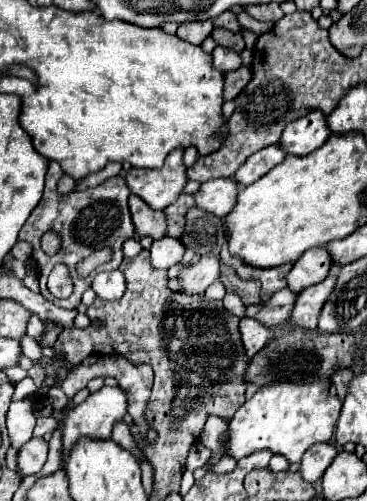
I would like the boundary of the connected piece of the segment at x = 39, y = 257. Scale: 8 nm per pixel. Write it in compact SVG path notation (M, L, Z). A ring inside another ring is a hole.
M56 162L48 164L48 172L46 172L46 188L44 188L44 196L40 200L40 204L32 210L30 218L26 220L26 224L20 230L20 240L26 240L32 244L34 254L32 258L36 260L36 264L40 266L40 288L42 288L42 296L50 302L54 302L60 308L66 310L74 310L78 308L78 304L82 302L82 294L92 288L92 280L80 280L76 276L76 262L80 262L82 258L86 258L88 254L92 254L94 250L100 250L104 246L112 246L114 248L114 256L108 262L108 266L104 266L102 270L116 270L122 264L122 244L128 238L134 238L134 224L132 224L132 216L130 216L130 208L128 208L128 196L130 196L130 188L126 186L126 180L122 176L114 176L104 180L102 184L94 186L94 188L86 188L86 190L72 190L68 194L60 194L58 192L58 180L62 178L62 168ZM46 230L58 230L62 234L62 248L56 256L48 256L42 252L40 248L40 236ZM64 262L68 266L68 270L72 272L74 278L74 292L70 298L66 300L58 300L54 298L48 288L46 288L46 280L50 270L58 264Z

